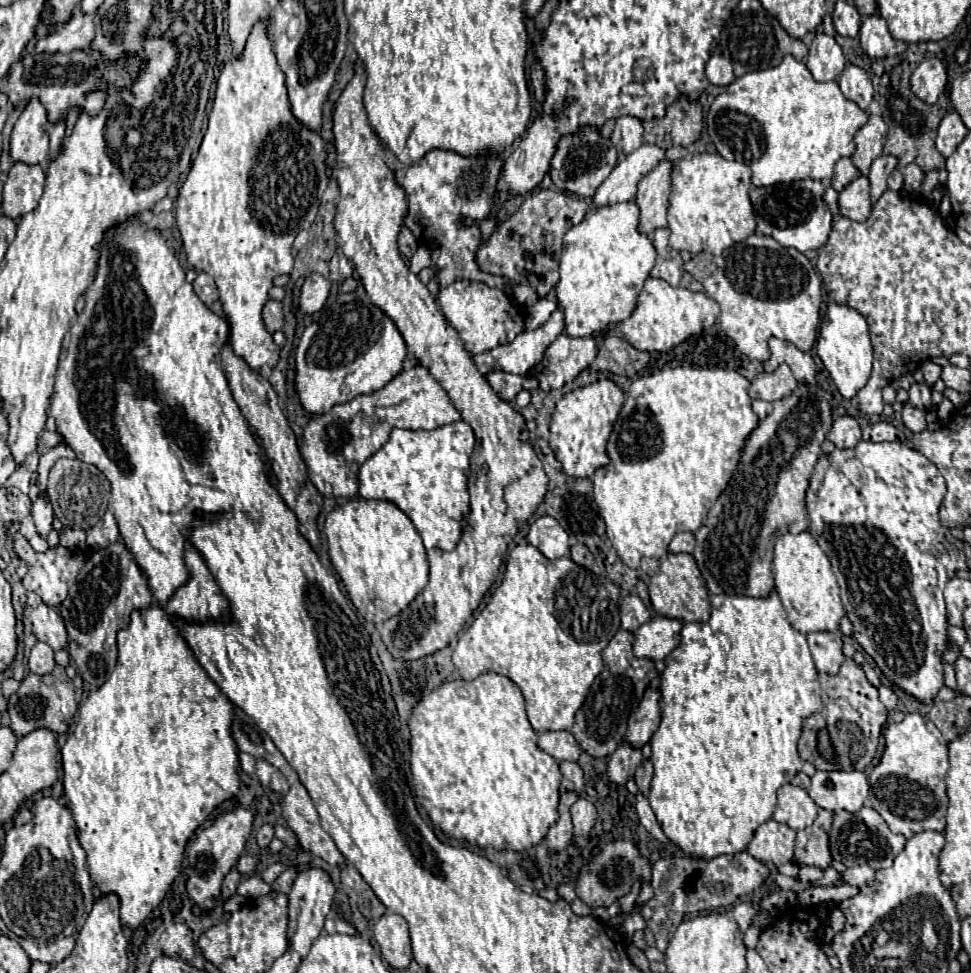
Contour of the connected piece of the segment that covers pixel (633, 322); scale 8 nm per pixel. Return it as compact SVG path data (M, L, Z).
M649 278L643 286L637 308L627 320L623 320L617 326L617 330L621 338L627 338L627 342L631 342L637 350L667 352L675 348L677 344L685 342L689 336L695 336L701 330L713 326L717 322L719 312L721 312L719 304L713 298L709 298L705 292L691 292L687 288L671 288L661 278Z

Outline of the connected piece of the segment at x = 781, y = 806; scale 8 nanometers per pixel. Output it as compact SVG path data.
M785 784L777 790L777 808L773 820L787 824L793 830L801 830L811 826L817 818L817 804L809 798L809 794L799 788Z

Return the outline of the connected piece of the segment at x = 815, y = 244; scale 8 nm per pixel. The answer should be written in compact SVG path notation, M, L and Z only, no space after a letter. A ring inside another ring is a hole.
M799 180L791 184L775 184L765 188L751 188L749 196L757 216L757 234L775 238L785 248L797 248L799 252L819 250L831 232L833 216L823 200L825 186L819 180Z

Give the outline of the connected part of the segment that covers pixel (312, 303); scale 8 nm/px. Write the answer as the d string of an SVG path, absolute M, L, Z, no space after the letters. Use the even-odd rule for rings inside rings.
M321 274L307 276L299 292L299 310L303 314L319 312L325 306L329 292L331 292L331 284Z

